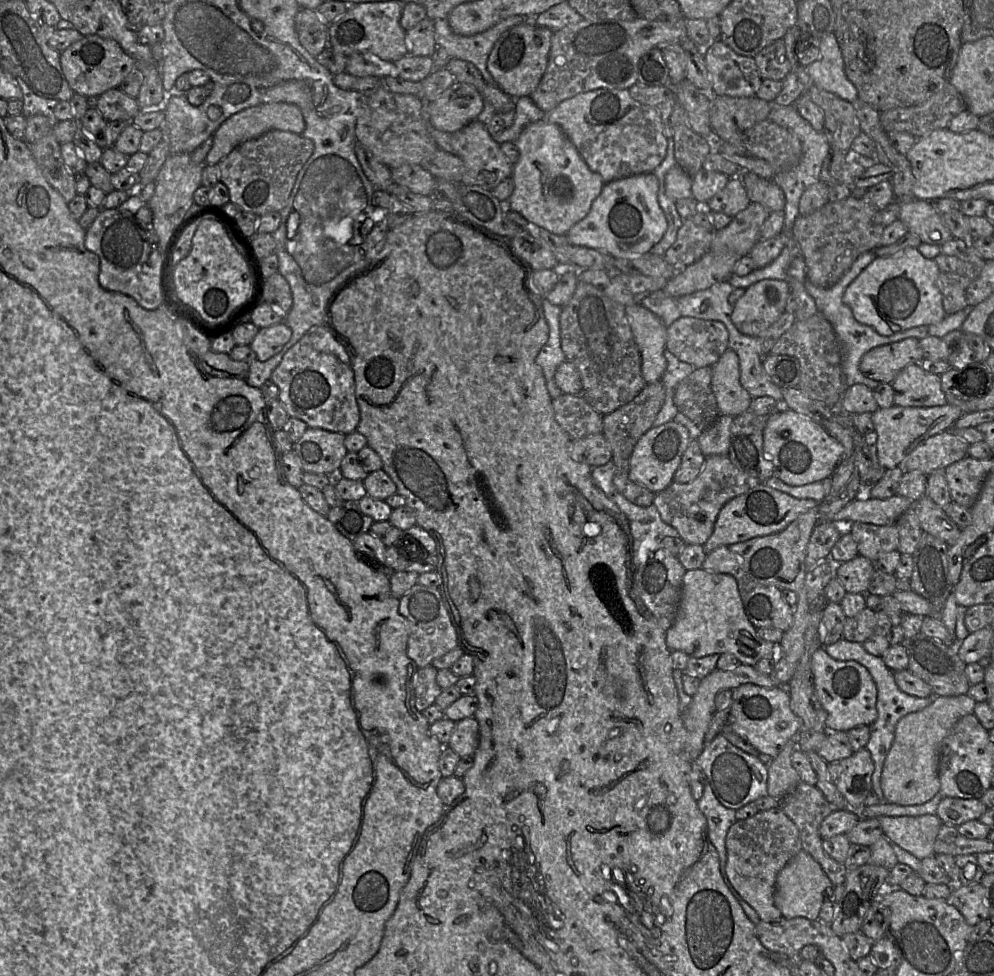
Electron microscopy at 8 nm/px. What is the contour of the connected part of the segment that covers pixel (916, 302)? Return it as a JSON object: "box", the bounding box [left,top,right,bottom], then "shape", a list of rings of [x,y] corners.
{"box":[843,248,947,336],"shape":[[[905,248],[886,257],[876,257],[847,287],[843,301],[852,310],[854,318],[878,334],[890,336],[911,328],[941,322],[947,314],[943,308],[942,294],[938,288],[939,268],[933,259],[926,259],[917,248]]]}

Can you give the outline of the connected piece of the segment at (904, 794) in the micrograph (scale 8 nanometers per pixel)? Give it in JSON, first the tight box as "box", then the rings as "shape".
{"box":[881,694,976,806],"shape":[[[967,694],[934,696],[927,707],[898,721],[881,773],[881,788],[886,802],[903,806],[921,805],[940,791],[938,767],[942,742],[960,718],[973,714],[976,703]]]}

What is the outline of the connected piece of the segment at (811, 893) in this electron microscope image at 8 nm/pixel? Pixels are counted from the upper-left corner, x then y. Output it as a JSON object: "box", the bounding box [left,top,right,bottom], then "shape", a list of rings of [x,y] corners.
{"box":[774,850,832,919],"shape":[[[801,850],[778,873],[775,883],[774,904],[786,919],[805,917],[819,919],[819,912],[825,900],[825,890],[832,886],[820,864],[811,855]]]}

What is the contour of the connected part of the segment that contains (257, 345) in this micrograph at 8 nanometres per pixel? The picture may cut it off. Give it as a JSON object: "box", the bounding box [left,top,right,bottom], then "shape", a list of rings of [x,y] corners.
{"box":[249,322,291,361],"shape":[[[281,322],[270,327],[259,328],[249,346],[256,353],[257,360],[266,361],[282,350],[291,335],[291,328]]]}

